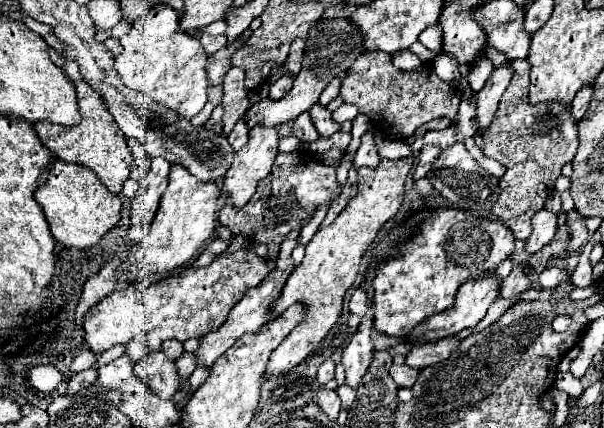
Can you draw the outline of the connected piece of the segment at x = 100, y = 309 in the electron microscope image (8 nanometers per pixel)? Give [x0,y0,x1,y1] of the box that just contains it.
[83,250,269,354]

